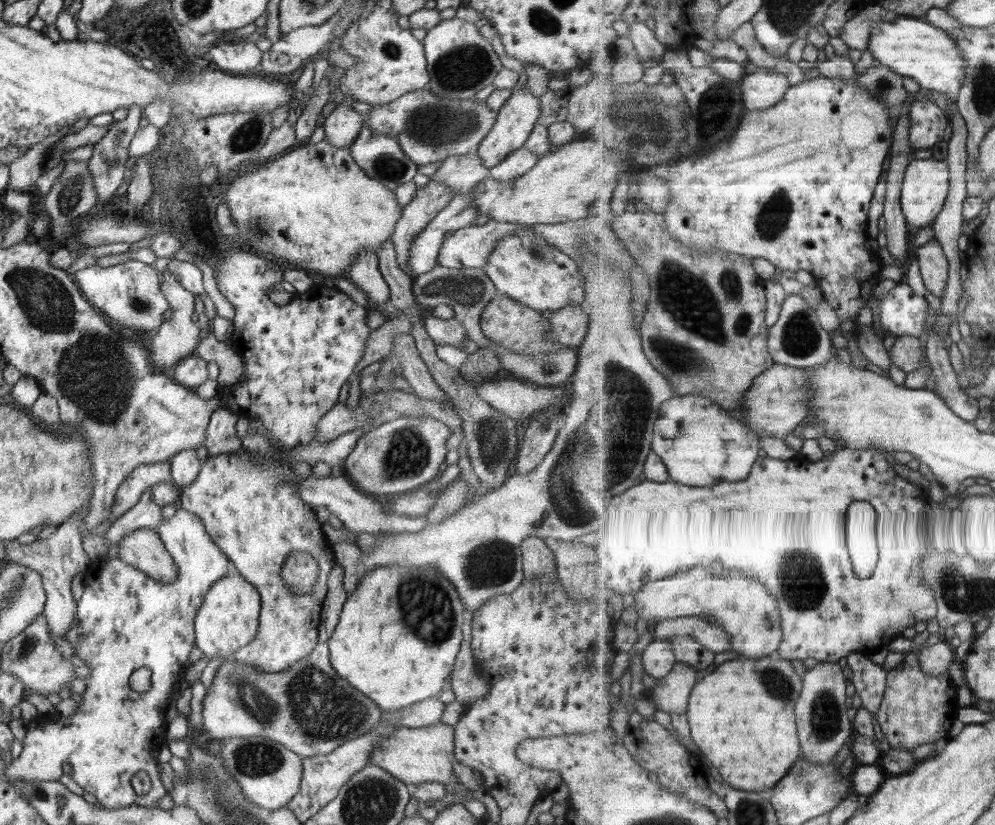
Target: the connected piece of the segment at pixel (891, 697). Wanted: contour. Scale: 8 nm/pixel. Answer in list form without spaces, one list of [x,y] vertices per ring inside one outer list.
[[[910,651],[900,666],[889,671],[889,687],[879,722],[890,744],[906,751],[916,750],[922,744],[934,743],[954,728],[960,718],[960,685],[950,673],[931,675],[923,667],[920,652]]]

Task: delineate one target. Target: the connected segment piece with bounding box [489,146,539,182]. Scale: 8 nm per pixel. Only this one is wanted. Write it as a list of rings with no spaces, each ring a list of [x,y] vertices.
[[[525,146],[514,149],[507,154],[496,166],[489,170],[489,176],[500,182],[511,181],[528,172],[537,162],[537,154],[530,152]]]

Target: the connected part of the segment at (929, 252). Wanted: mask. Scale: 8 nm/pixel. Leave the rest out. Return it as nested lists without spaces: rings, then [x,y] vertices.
[[[935,237],[916,252],[928,290],[938,298],[943,298],[949,289],[951,277],[951,260],[945,246]]]

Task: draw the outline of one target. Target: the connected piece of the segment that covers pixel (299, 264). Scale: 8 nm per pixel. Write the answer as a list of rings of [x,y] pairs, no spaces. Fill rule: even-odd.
[[[328,139],[316,144],[304,142],[291,152],[276,155],[244,171],[242,176],[236,176],[230,182],[225,197],[238,230],[234,238],[236,248],[272,254],[289,260],[293,268],[316,270],[331,277],[345,275],[358,253],[372,251],[377,254],[383,242],[391,238],[402,210],[395,191],[370,178],[356,164],[350,148],[335,147]]]

